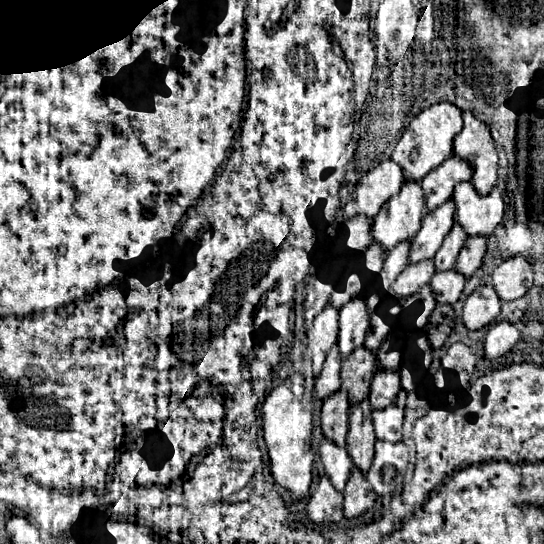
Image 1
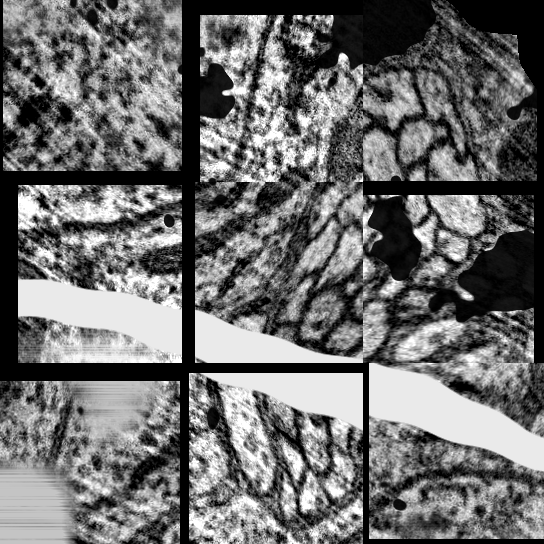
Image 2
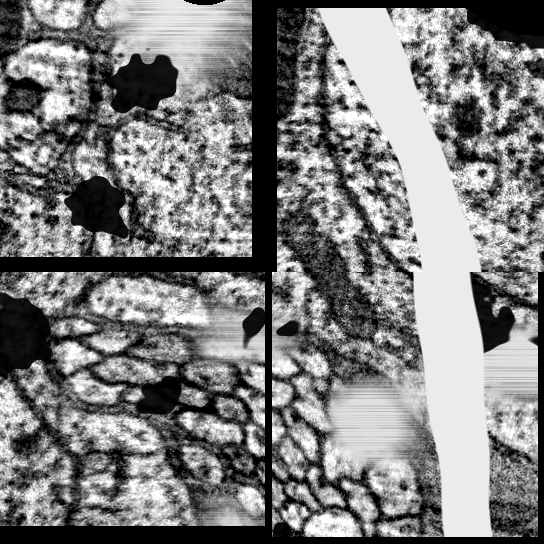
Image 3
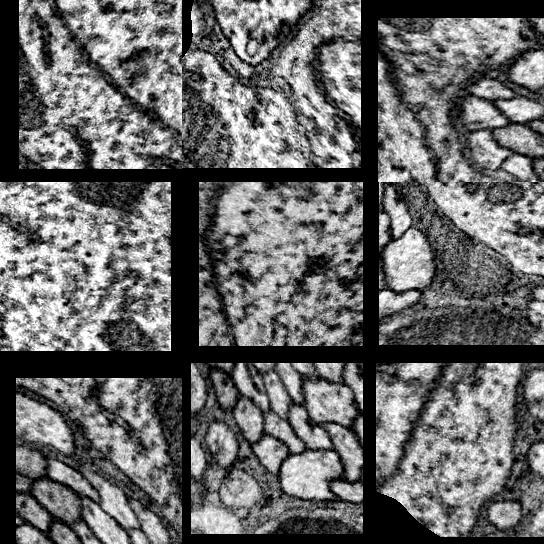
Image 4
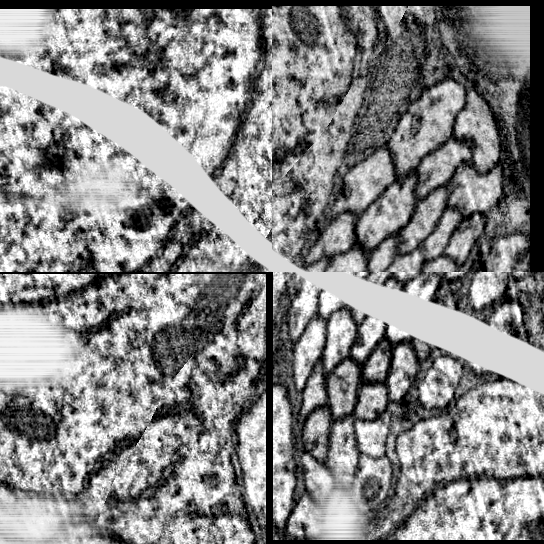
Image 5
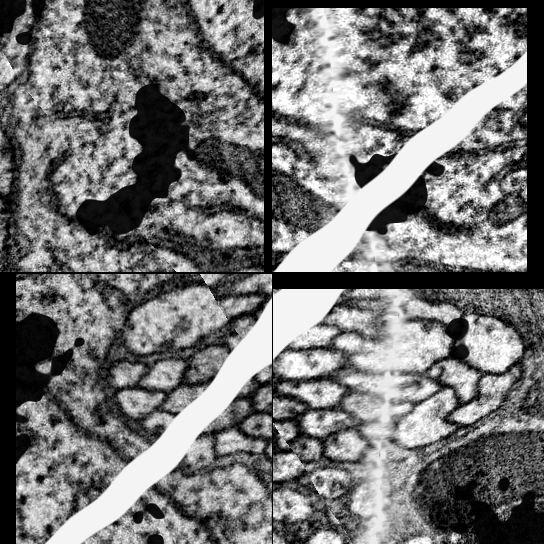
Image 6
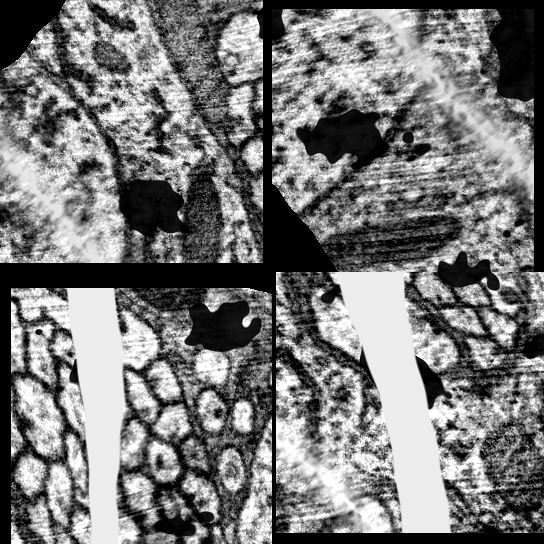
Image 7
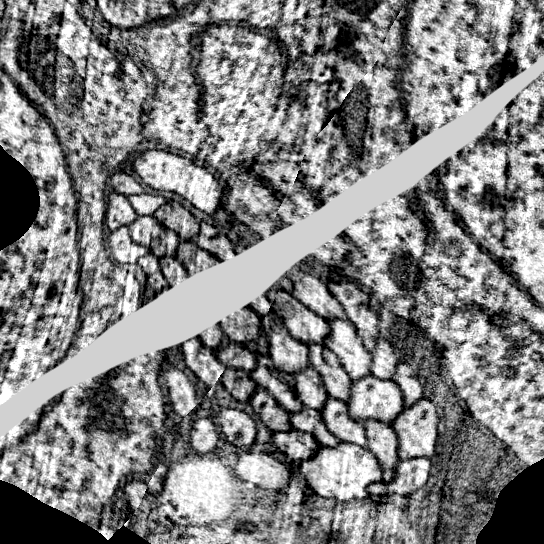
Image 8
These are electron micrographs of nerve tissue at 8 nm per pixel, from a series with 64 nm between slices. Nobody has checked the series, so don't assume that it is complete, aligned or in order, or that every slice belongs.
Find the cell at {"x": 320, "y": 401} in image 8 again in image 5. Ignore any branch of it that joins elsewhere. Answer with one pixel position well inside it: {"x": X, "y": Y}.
{"x": 405, "y": 270}

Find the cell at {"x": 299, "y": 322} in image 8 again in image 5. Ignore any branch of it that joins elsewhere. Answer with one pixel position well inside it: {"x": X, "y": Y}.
{"x": 342, "y": 331}

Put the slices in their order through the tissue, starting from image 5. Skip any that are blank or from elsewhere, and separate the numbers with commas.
5, 1, 7, 6, 4, 3, 2, 8

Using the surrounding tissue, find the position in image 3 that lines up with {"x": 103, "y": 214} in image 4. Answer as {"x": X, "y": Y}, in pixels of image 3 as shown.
{"x": 233, "y": 99}

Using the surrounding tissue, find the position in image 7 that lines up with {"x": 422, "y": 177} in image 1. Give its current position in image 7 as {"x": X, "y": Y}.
{"x": 28, "y": 374}

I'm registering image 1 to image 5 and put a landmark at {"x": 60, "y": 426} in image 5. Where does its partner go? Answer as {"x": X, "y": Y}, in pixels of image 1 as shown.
{"x": 82, "y": 421}

